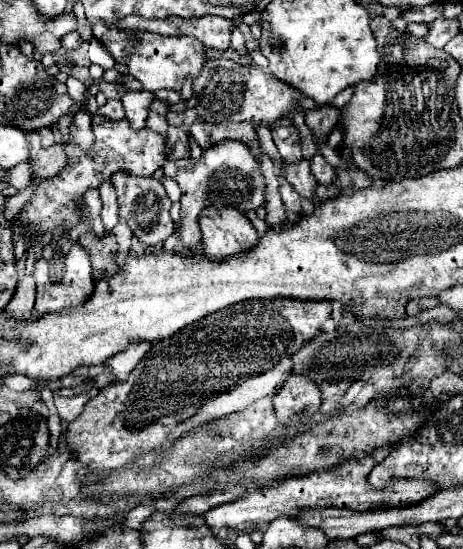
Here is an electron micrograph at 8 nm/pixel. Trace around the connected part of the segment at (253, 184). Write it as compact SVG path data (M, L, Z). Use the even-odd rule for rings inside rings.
M234 139L220 141L220 143L212 145L210 149L206 149L202 153L202 157L196 161L190 161L190 159L166 161L162 165L162 169L164 169L164 175L174 179L182 189L182 197L180 197L182 211L180 211L178 233L180 233L182 245L192 255L200 253L198 245L202 241L202 233L200 233L198 219L204 209L208 209L208 207L214 207L214 209L234 207L234 209L246 213L252 209L260 209L266 201L264 199L266 181L260 171L260 161L256 155L252 155L250 147L244 145L242 141L234 141Z

